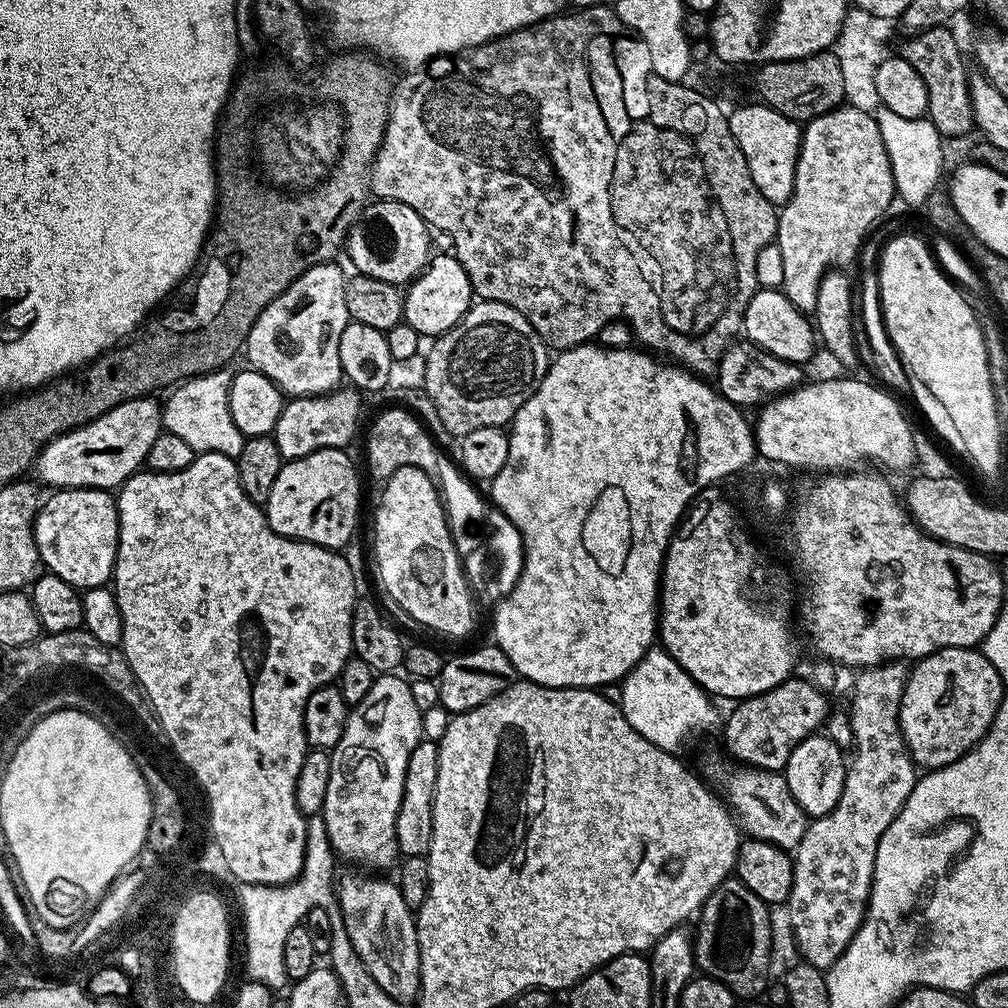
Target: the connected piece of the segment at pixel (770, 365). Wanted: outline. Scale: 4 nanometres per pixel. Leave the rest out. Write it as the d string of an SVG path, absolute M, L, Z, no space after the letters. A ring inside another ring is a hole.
M736 342L728 348L724 357L719 362L718 391L729 402L735 404L741 410L755 409L769 400L776 399L778 394L793 392L805 383L805 369L794 362L786 362L774 354L770 354L765 348L751 342Z

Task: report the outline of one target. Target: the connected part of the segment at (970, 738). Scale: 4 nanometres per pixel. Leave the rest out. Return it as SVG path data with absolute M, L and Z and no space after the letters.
M943 648L915 661L900 703L900 732L913 762L931 770L965 756L988 733L1005 694L1005 681L976 648Z

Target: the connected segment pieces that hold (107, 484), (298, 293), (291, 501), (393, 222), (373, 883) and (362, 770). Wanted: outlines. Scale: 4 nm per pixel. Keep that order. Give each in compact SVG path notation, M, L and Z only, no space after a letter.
M157 397L128 399L106 414L50 441L39 453L34 472L50 488L119 489L147 461L150 448L164 430L162 406Z
M329 262L308 268L281 296L274 298L274 302L270 302L266 310L262 310L248 335L246 356L248 352L248 360L252 363L249 365L255 371L270 377L280 387L280 391L289 397L323 396L325 392L333 392L341 387L344 371L338 344L342 342L342 330L346 330L350 321L344 293L346 272L338 265L339 263Z
M323 448L280 467L266 505L268 525L292 540L305 540L323 548L344 550L360 520L360 480L347 451Z
M397 200L369 203L359 220L348 231L346 252L357 273L378 278L397 286L407 286L428 267L432 240L428 237L430 225L410 206Z
M364 870L352 871L356 872L348 872L344 877L341 875L335 885L336 898L341 906L342 918L345 920L350 942L353 943L354 950L358 952L358 956L365 963L366 970L370 972L370 976L378 986L401 1006L407 1006L408 1003L411 1005L420 995L420 951L413 909L409 908L402 898L400 888L391 879L379 880L376 877L379 875L369 874Z
M400 674L377 675L376 681L370 686L370 694L366 694L366 698L362 698L362 702L349 711L346 730L342 730L342 738L330 752L330 782L326 786L322 815L326 822L328 843L341 861L353 860L356 863L353 865L367 866L372 870L388 868L392 863L393 867L397 863L394 822L402 802L406 762L410 762L410 754L414 754L414 746L418 746L423 736L424 718L418 706L414 706L411 683Z

